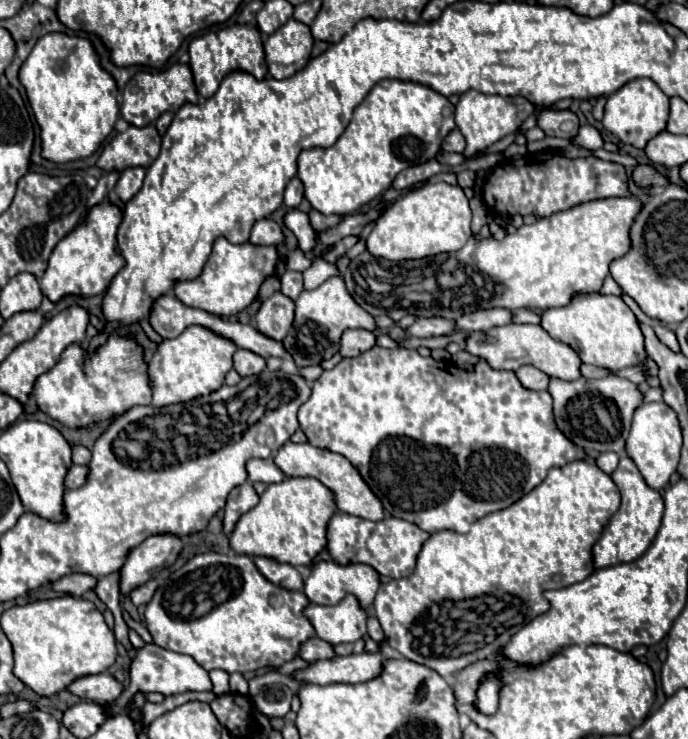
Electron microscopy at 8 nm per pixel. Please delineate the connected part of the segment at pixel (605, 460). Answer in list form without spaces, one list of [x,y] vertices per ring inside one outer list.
[[[604,452],[604,454],[600,454],[598,458],[596,458],[596,464],[598,464],[598,468],[600,470],[604,470],[606,474],[612,474],[614,470],[616,470],[616,466],[618,466],[618,454],[616,452]]]

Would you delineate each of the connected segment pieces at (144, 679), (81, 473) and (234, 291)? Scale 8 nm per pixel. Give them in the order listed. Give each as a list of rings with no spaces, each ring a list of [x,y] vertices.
[[[144,644],[142,648],[134,648],[134,650],[136,650],[136,654],[130,660],[130,668],[128,668],[130,686],[122,692],[113,704],[107,706],[110,714],[120,713],[136,692],[142,692],[142,694],[160,692],[164,696],[170,696],[170,694],[182,694],[188,690],[198,690],[198,692],[212,690],[212,682],[208,678],[208,672],[204,668],[200,668],[190,656],[168,652],[156,644]]]
[[[70,466],[68,474],[64,478],[64,486],[66,488],[80,488],[80,484],[84,484],[88,476],[88,468],[86,466]]]
[[[218,238],[212,246],[212,254],[202,268],[202,274],[194,280],[182,280],[174,284],[174,294],[190,308],[206,310],[214,316],[232,316],[246,310],[258,296],[260,284],[266,276],[274,274],[278,262],[278,250],[274,246],[256,244],[230,244],[226,238]]]

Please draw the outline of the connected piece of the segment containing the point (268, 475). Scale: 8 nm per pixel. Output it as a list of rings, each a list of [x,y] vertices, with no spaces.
[[[254,458],[254,460],[248,460],[246,462],[246,472],[248,472],[248,478],[252,482],[266,482],[266,484],[272,484],[272,482],[280,482],[284,480],[284,474],[280,472],[280,468],[276,468],[274,460],[272,458]]]

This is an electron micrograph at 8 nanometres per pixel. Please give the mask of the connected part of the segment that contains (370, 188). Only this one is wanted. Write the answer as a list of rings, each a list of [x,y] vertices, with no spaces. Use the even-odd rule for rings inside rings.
[[[382,80],[356,106],[346,130],[330,148],[308,148],[298,156],[298,178],[304,184],[304,198],[322,214],[352,214],[374,202],[392,186],[392,180],[410,164],[424,164],[438,156],[442,138],[454,128],[454,106],[432,88],[404,80]]]

